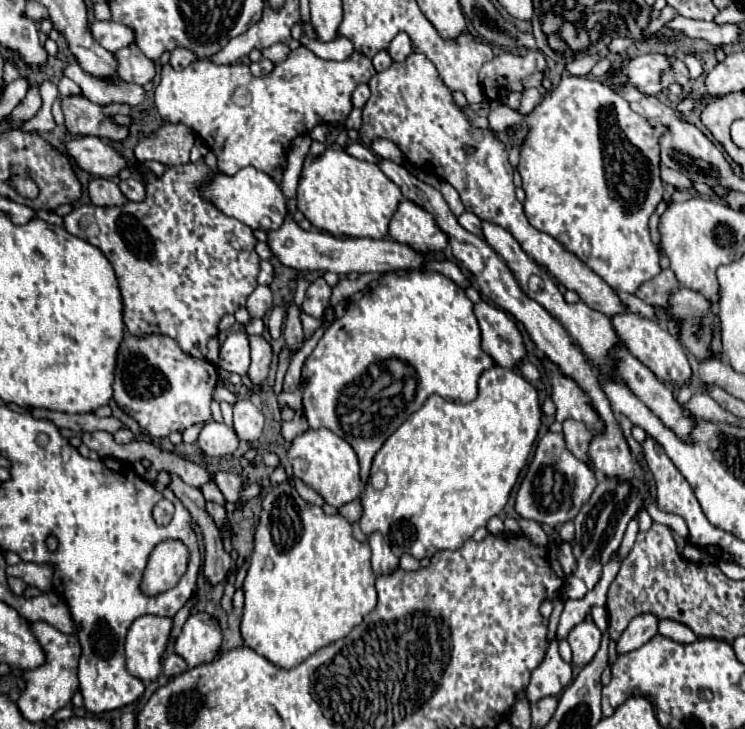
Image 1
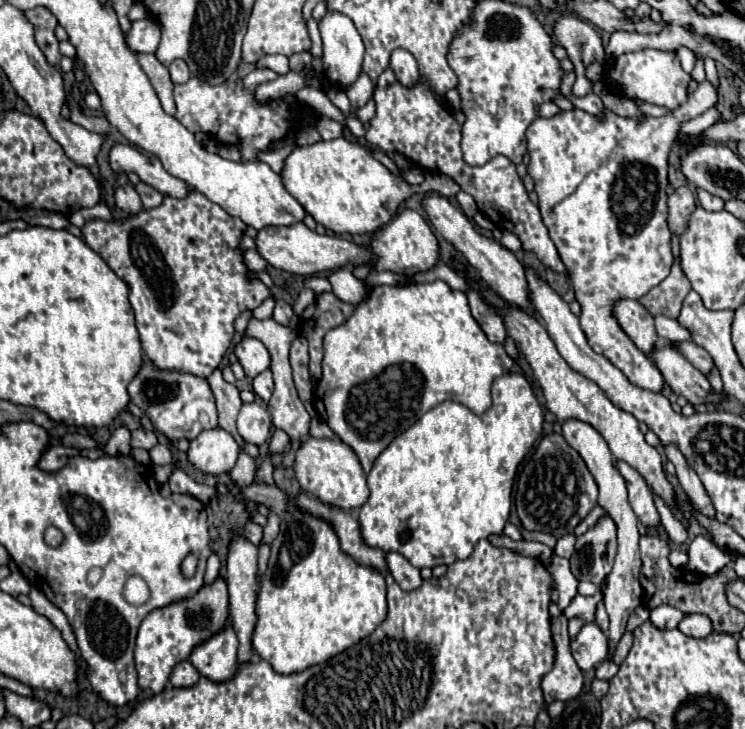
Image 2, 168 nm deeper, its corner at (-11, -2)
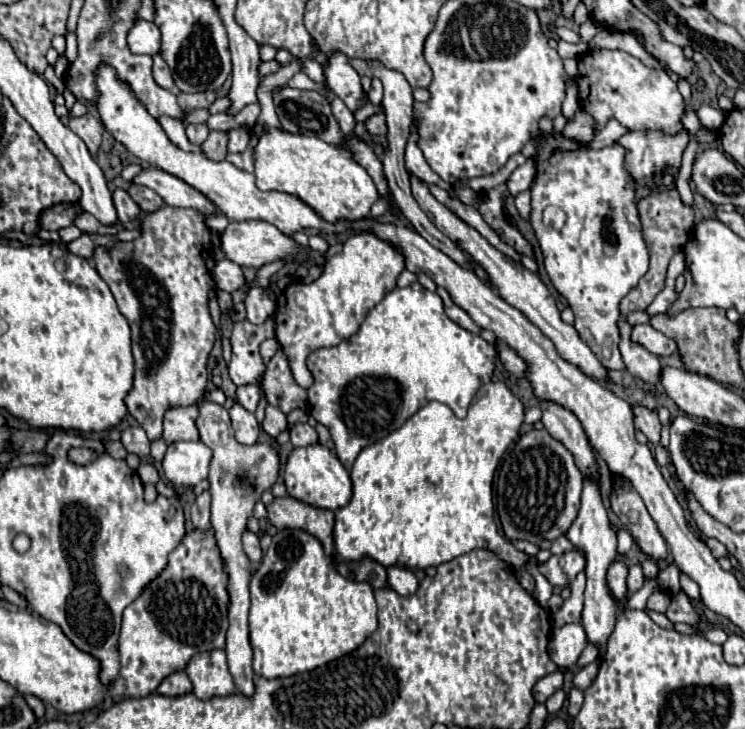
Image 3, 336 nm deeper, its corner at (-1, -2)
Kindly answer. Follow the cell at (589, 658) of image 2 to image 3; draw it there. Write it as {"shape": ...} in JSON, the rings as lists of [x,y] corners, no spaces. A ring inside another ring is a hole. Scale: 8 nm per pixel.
{"shape":[[[566,624],[566,626],[554,628],[548,644],[548,652],[550,652],[550,658],[560,668],[570,668],[582,656],[586,644],[588,640],[582,624]]]}

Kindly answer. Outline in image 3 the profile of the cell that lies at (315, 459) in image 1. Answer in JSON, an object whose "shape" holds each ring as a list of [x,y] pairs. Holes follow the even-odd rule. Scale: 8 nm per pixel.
{"shape":[[[310,444],[304,448],[294,448],[288,456],[284,468],[284,484],[292,498],[312,504],[316,508],[338,510],[350,502],[352,496],[352,480],[338,456],[322,444]]]}

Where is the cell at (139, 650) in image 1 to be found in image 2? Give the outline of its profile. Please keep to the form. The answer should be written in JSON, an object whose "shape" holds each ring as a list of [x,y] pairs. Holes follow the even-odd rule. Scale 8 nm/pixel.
{"shape":[[[218,576],[212,584],[204,584],[190,598],[182,598],[170,602],[168,606],[148,612],[138,628],[138,638],[134,648],[138,686],[142,690],[152,690],[154,694],[162,692],[170,678],[172,668],[178,662],[188,660],[188,656],[198,644],[222,632],[226,624],[228,624],[228,588],[222,576]]]}

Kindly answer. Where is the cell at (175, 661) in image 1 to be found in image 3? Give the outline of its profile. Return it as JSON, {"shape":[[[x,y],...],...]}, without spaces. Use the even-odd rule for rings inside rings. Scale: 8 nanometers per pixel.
{"shape":[[[178,670],[166,676],[166,680],[162,680],[162,684],[158,686],[158,694],[164,694],[164,696],[180,696],[190,690],[192,690],[192,682],[184,670]]]}

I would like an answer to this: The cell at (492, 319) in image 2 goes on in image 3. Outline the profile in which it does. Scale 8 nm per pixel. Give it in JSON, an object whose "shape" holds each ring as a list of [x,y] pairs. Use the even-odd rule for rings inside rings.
{"shape":[[[438,288],[436,290],[438,294],[440,294],[440,298],[444,300],[444,308],[446,308],[446,316],[450,318],[450,320],[454,320],[456,324],[460,324],[462,328],[466,328],[468,332],[474,332],[474,334],[480,334],[480,326],[476,324],[476,322],[472,322],[472,318],[460,308],[460,306],[456,306],[454,302],[452,302],[452,298],[450,298],[450,294],[444,290],[444,288]]]}

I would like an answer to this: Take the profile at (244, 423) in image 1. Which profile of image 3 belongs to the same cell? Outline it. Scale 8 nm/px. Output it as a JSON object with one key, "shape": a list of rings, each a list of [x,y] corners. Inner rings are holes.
{"shape":[[[234,404],[230,408],[230,418],[232,418],[232,428],[236,434],[236,440],[240,444],[256,444],[260,426],[258,426],[254,414],[246,412],[246,408],[242,408],[240,404]]]}

